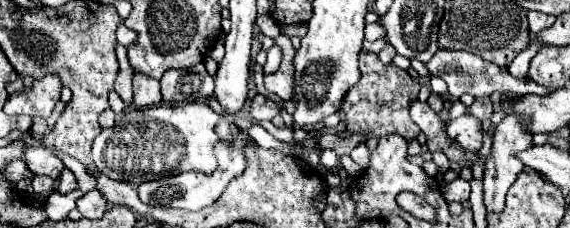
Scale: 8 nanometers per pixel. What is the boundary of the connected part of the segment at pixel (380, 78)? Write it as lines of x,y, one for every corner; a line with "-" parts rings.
360,53
360,81
348,91
342,113
346,115
346,127
350,131
370,131
370,137
382,137
382,135
402,135
406,141
416,139
420,133
418,125
410,119
410,103
418,99
420,83
412,79
404,69
398,69
394,63
384,65
376,57
376,53

